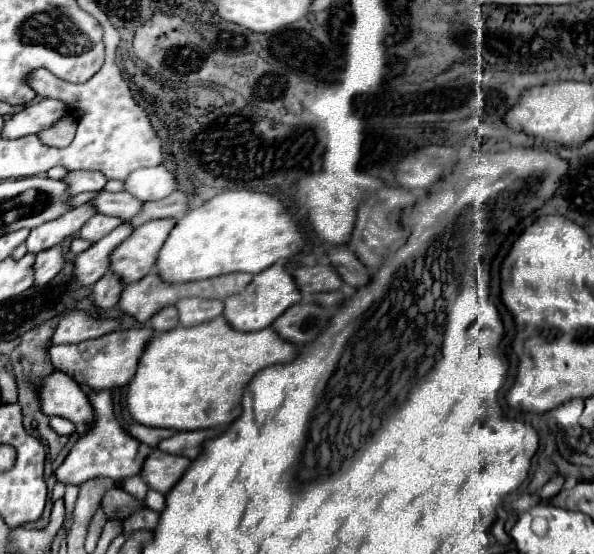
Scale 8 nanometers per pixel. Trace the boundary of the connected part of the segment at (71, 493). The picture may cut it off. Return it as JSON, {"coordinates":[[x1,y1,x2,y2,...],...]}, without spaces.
{"coordinates":[[68,485,65,487,66,491,63,499,66,508,66,524,64,524,64,530,66,530,66,534,68,534,68,530,70,530,72,525,72,512,78,497,79,486]]}

